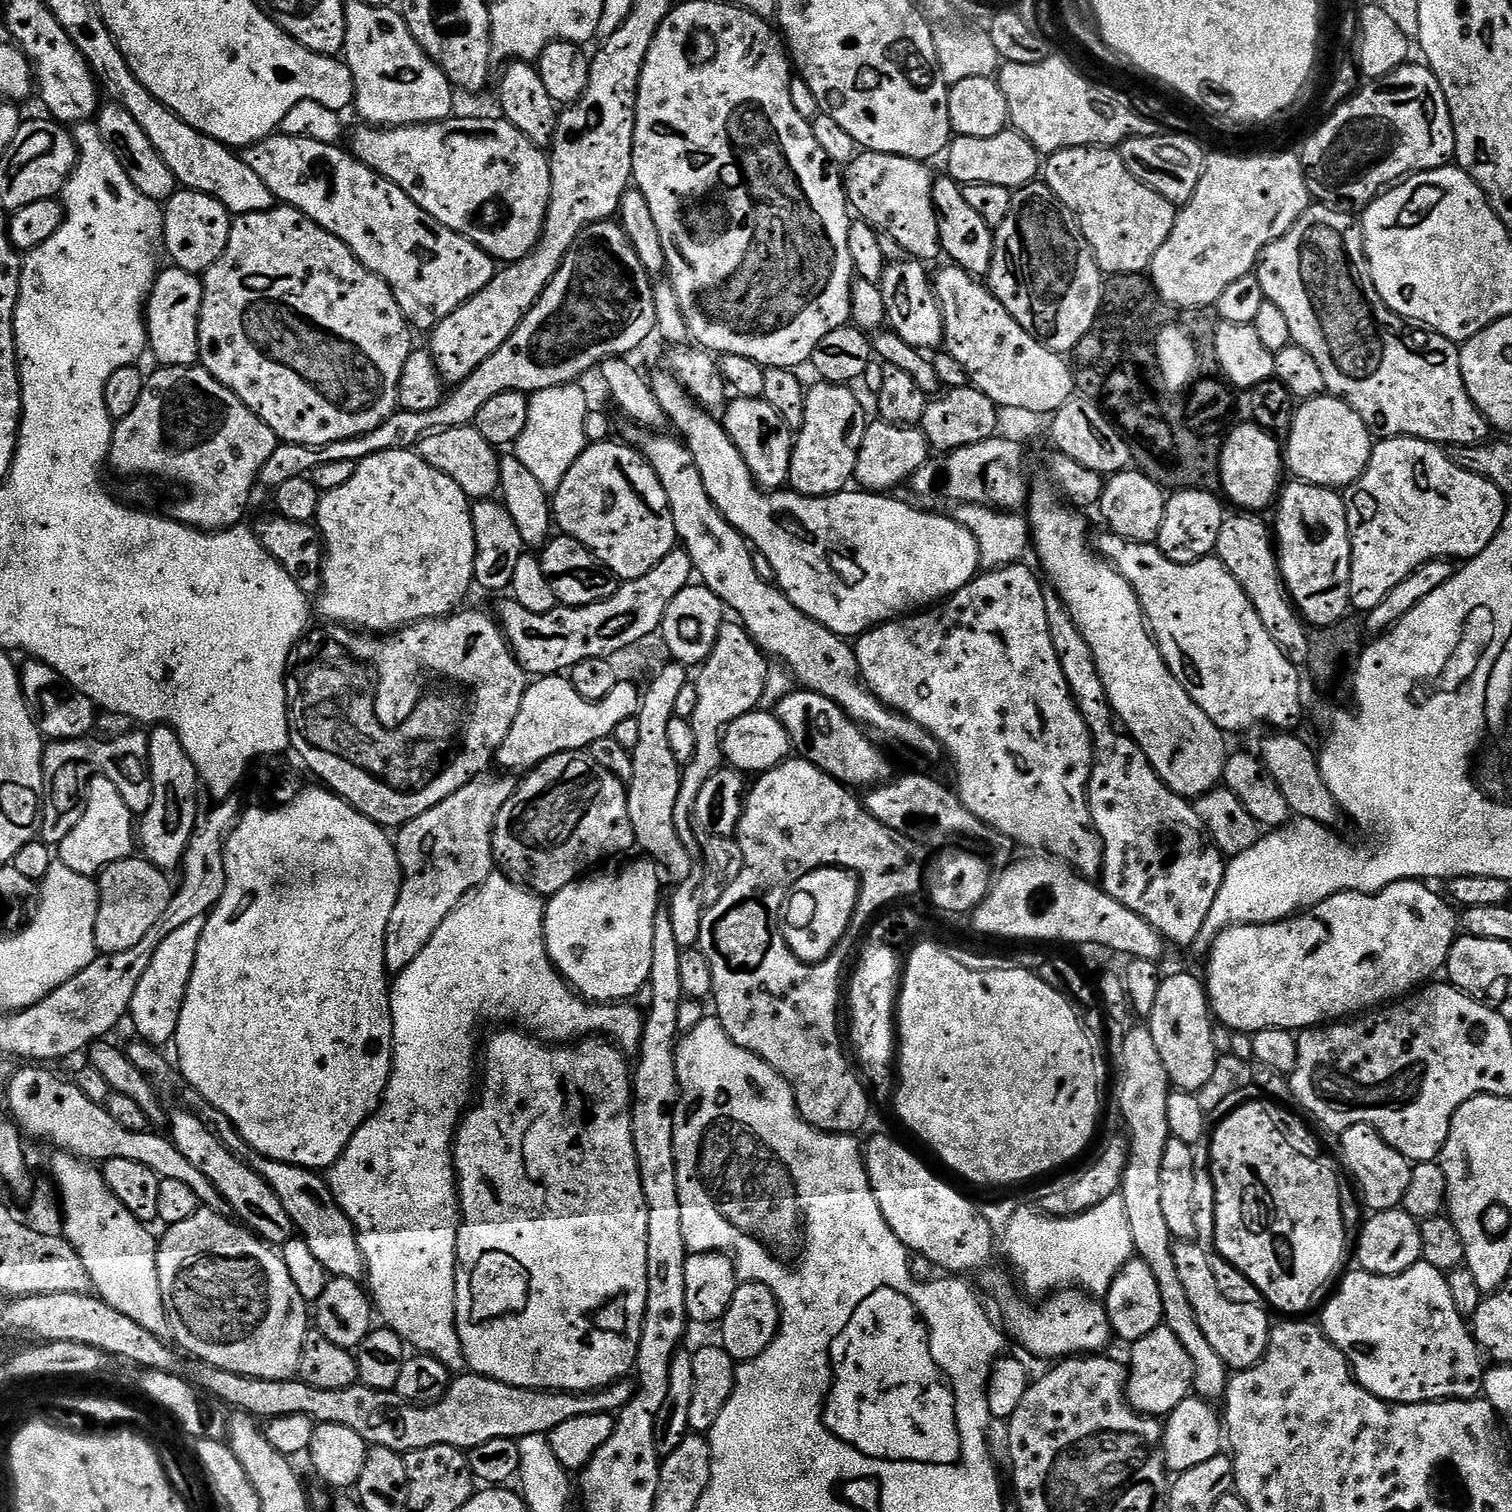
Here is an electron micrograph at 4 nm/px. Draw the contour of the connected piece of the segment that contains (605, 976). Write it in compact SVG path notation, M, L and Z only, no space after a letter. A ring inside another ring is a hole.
M643 859L608 868L605 872L585 874L547 901L544 941L548 956L561 976L589 1002L631 1001L650 978L654 918L662 908L661 873L651 859Z

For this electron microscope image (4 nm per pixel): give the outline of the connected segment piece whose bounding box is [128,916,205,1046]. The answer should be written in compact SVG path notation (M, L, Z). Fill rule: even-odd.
M205 917L185 922L174 934L167 935L154 950L154 958L150 958L150 966L146 966L146 974L138 981L138 990L134 990L134 998L128 1007L130 1021L136 1027L141 1041L153 1046L171 1045L176 1038L178 1018L182 1014L182 1006L186 998L186 990L190 982L190 974L194 970L194 958L198 954L198 942L202 938Z

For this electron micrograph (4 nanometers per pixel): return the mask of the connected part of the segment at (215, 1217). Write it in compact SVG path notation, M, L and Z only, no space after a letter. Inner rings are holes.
M202 1206L194 1214L190 1214L190 1218L186 1218L186 1222L167 1225L165 1232L168 1233L164 1237L161 1235L158 1240L156 1261L158 1262L158 1282L162 1290L162 1302L166 1306L166 1314L172 1327L171 1339L189 1357L205 1364L213 1364L215 1368L230 1370L234 1374L242 1374L243 1376L266 1378L267 1380L293 1379L300 1371L302 1342L310 1330L310 1304L309 1301L302 1298L302 1294L298 1294L298 1286L294 1286L294 1278L290 1278L290 1270L286 1270L283 1255L273 1245L264 1243L260 1237L249 1232L235 1219L229 1218L225 1213L217 1212L215 1208Z

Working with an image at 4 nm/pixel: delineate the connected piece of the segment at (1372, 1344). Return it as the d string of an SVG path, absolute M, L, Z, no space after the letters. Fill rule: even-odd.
M1426 1263L1415 1264L1397 1276L1375 1276L1372 1272L1355 1270L1340 1284L1340 1292L1336 1292L1328 1300L1324 1308L1324 1320L1322 1327L1324 1333L1342 1350L1342 1354L1352 1366L1352 1374L1356 1381L1370 1394L1374 1394L1380 1400L1387 1400L1389 1404L1429 1404L1435 1400L1474 1400L1483 1393L1484 1374L1486 1371L1485 1361L1476 1343L1476 1337L1472 1335L1465 1317L1458 1314L1458 1306L1454 1306L1454 1297L1450 1295L1447 1275L1439 1272L1434 1266Z

